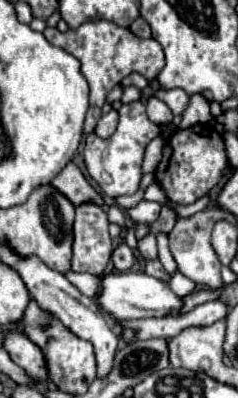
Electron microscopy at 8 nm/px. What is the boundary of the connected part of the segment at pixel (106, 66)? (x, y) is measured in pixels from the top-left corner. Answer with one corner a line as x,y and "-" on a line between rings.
90,20
78,26
76,30
70,28
68,32
60,32
58,28
46,28
44,38
50,44
76,56
82,64
82,74
90,86
90,106
84,120
84,134
94,132
96,122
102,116
106,94
114,86
118,86
122,78
126,78
132,72
138,72
146,80
154,80
164,68
164,52
162,52
162,46
154,38
138,38
136,34
130,32
130,28
122,28
108,20

